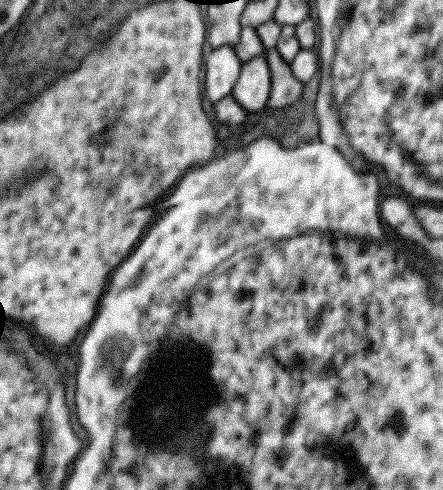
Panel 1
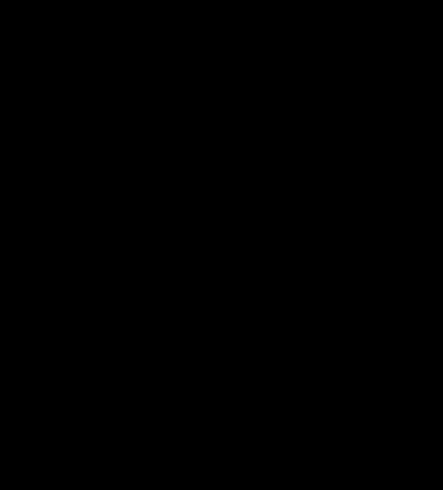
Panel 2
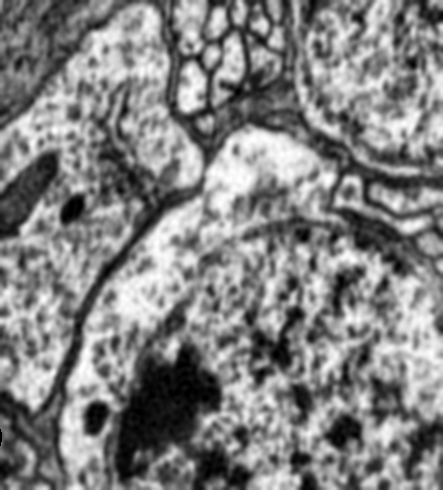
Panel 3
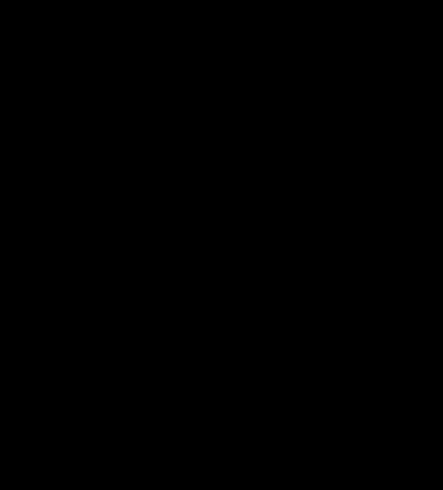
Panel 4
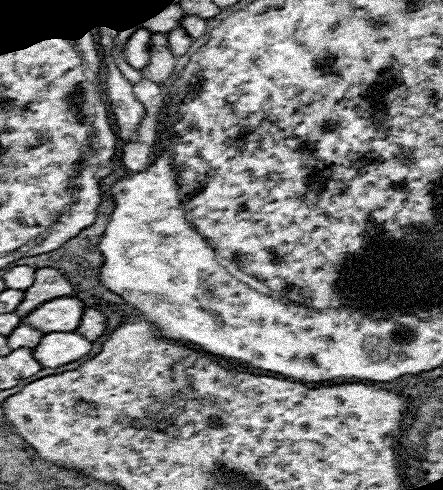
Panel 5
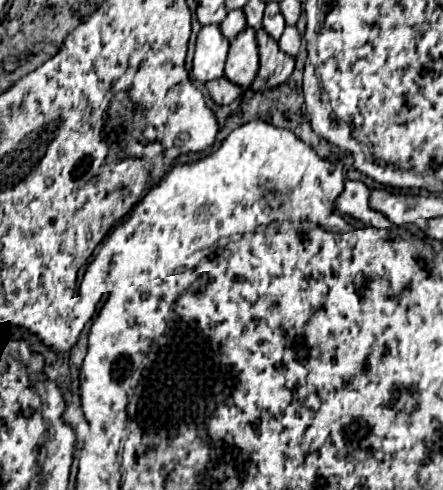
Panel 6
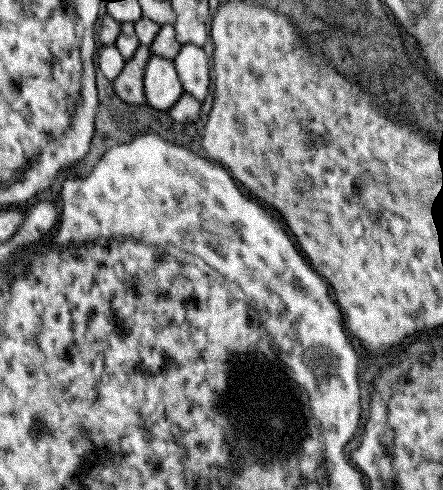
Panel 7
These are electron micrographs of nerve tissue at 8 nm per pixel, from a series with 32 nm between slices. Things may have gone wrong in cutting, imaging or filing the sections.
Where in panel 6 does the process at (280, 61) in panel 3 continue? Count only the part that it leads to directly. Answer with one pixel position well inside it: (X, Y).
(276, 68)

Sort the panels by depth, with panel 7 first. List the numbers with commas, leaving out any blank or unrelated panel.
7, 1, 5, 6, 3

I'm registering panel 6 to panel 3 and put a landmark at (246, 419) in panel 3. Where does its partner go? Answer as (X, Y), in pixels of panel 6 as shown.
(261, 410)

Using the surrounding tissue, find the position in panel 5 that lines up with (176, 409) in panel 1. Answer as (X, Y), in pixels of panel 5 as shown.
(405, 269)

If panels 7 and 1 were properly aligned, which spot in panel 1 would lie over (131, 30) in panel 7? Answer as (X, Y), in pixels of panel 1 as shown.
(284, 33)

